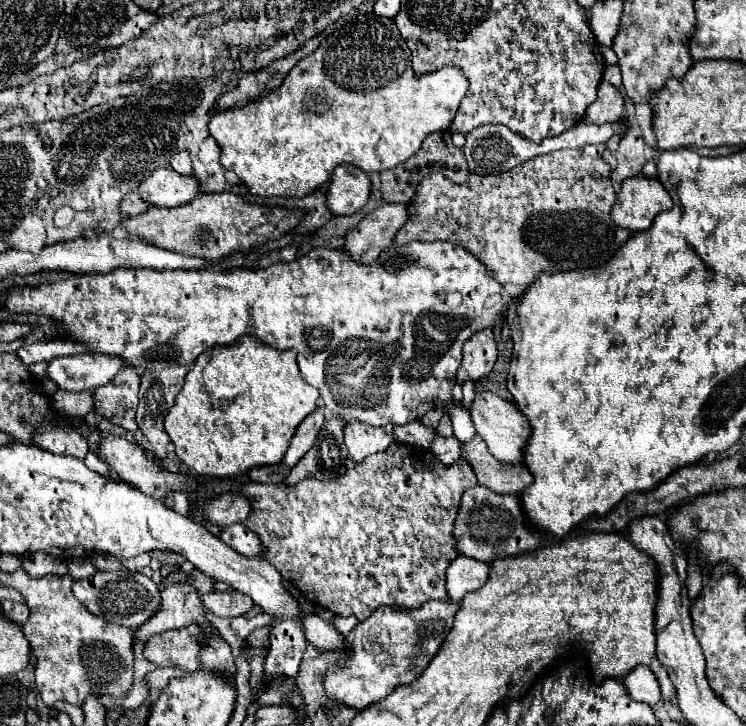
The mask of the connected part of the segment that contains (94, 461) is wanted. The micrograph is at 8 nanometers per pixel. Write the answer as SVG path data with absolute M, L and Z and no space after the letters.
M87 452L87 456L85 456L85 464L87 464L87 468L91 468L91 470L95 470L95 472L103 474L103 476L111 476L111 474L109 474L107 464L105 464L99 456L95 456L93 452Z

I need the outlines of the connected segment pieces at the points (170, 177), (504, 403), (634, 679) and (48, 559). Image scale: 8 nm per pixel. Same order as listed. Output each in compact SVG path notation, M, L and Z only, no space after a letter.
M159 168L139 184L139 194L149 206L181 206L181 202L191 202L191 198L199 196L199 182L193 176L177 174L173 168Z
M483 392L475 396L475 402L471 406L471 420L477 428L477 434L487 442L491 454L499 458L505 464L521 464L523 462L523 450L531 436L531 424L529 420L515 408L513 402L499 398L497 394Z
M645 664L635 666L627 676L621 678L627 694L635 698L637 702L645 702L649 706L655 706L661 700L661 688L659 680L653 674L653 670Z
M27 554L23 556L23 564L21 568L25 572L29 572L29 576L33 578L43 578L47 574L57 574L57 576L65 576L67 574L67 566L53 558L53 556L45 556L45 554Z

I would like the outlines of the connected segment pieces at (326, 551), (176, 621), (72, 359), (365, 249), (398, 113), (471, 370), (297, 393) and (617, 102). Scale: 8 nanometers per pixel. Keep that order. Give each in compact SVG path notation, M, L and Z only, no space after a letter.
M103 436L101 454L107 458L109 468L115 470L117 478L123 478L125 482L143 490L147 496L155 496L161 502L177 490L187 490L197 498L211 498L233 490L243 494L251 502L251 516L247 516L245 526L263 542L263 558L269 560L285 580L295 582L307 600L321 604L321 608L327 608L337 616L355 616L363 620L369 618L369 614L373 614L379 606L413 610L431 598L449 600L445 588L445 570L451 560L457 558L453 524L463 492L477 486L475 472L465 458L447 466L421 446L393 442L387 450L367 456L363 462L351 460L347 472L335 480L321 482L317 478L307 478L293 486L267 486L259 482L237 484L233 480L207 480L205 484L199 484L189 474L169 472L157 458L147 456L137 442L119 436Z
M165 588L161 590L159 610L133 630L133 638L147 642L153 634L167 632L171 628L183 628L187 622L199 622L203 630L213 630L211 622L205 618L201 598L193 588Z
M73 354L73 356L59 356L49 362L47 376L57 382L59 388L67 392L87 392L93 390L95 386L105 386L123 366L119 358L111 358L105 354Z
M383 204L345 232L345 244L341 250L351 254L355 262L371 264L391 246L403 222L407 222L407 210L403 204Z
M363 2L363 6L357 8L365 8L367 10L367 28L353 28L353 34L339 34L339 40L329 40L323 42L317 52L313 52L309 58L303 58L301 64L295 64L295 68L289 70L289 74L285 76L283 84L277 86L275 90L271 90L265 98L247 104L243 108L231 108L225 112L219 112L211 118L209 122L209 134L217 140L219 148L221 148L221 164L227 170L233 170L239 180L245 184L245 188L249 190L249 194L253 196L283 196L283 198L301 198L313 190L317 190L319 186L327 184L331 180L331 170L335 170L335 166L339 164L355 164L357 168L361 168L363 172L371 174L371 172L383 172L389 170L391 166L397 166L399 162L405 162L407 158L411 158L411 154L415 154L423 142L423 138L431 132L439 132L439 130L449 130L451 126L451 118L455 116L459 102L463 98L463 94L467 92L467 78L463 76L463 72L459 72L457 68L441 68L437 72L429 72L423 76L417 76L411 68L409 58L405 56L405 40L399 36L399 30L395 26L393 20L389 18L381 18L373 14L373 4Z
M491 328L475 332L463 346L463 362L457 370L457 384L485 378L497 360L497 346Z
M245 334L235 344L215 346L195 360L173 408L165 416L165 430L175 444L175 454L191 472L205 478L237 478L249 468L279 464L297 426L317 410L319 398L319 390L301 378L295 350L281 352L257 340L257 336Z
M601 80L597 88L597 100L587 108L583 122L587 124L605 124L617 122L625 112L625 99L620 90L609 82Z

